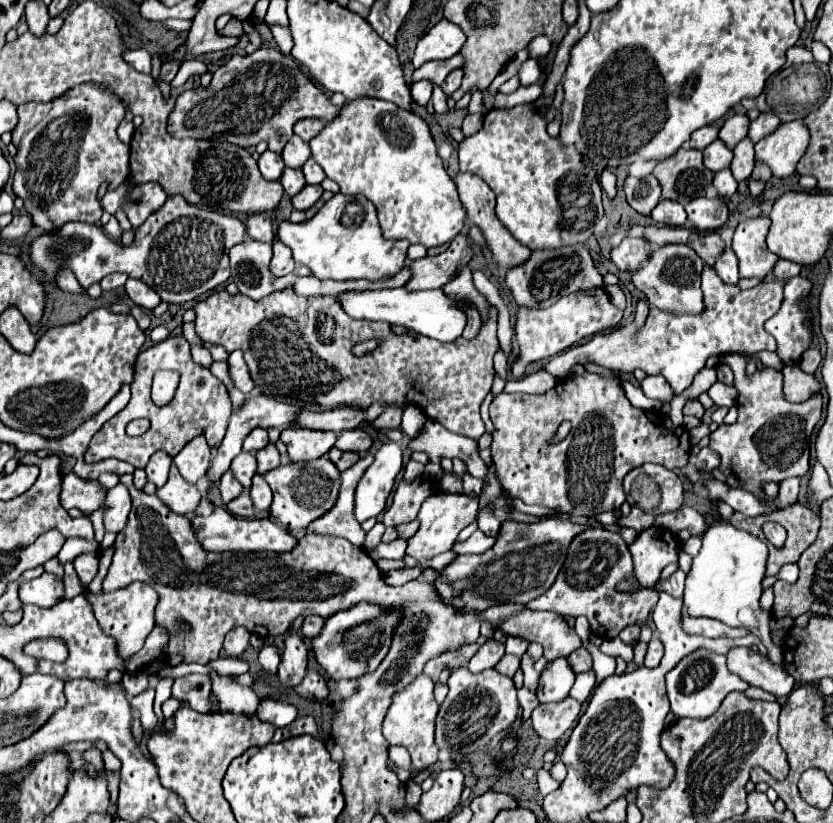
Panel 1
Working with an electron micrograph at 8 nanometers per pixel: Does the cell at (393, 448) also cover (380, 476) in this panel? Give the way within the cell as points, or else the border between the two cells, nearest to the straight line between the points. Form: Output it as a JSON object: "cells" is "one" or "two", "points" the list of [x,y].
{"cells":"one","points":[[390,462]]}

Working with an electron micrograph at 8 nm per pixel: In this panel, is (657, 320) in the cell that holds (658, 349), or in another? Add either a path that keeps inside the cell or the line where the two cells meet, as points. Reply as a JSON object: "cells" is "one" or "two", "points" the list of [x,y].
{"cells":"one","points":[[663,335]]}

